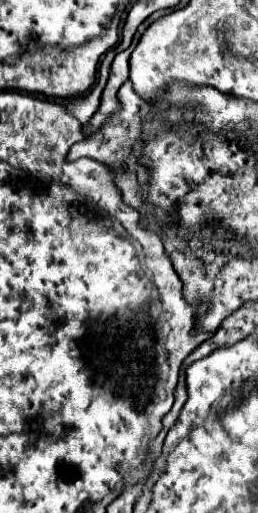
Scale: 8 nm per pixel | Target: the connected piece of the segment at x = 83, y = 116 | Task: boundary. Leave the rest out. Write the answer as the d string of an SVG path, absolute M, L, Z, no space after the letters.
M117 48L117 50L111 50L111 52L107 54L107 58L103 60L103 64L101 64L101 68L99 68L99 72L97 72L97 82L93 84L91 92L89 92L87 96L83 96L83 98L77 98L71 106L67 106L67 110L73 112L73 116L75 116L81 124L89 124L89 120L91 120L93 114L97 112L97 108L99 108L99 98L101 98L101 92L103 92L103 88L105 88L107 74L109 74L109 66L111 66L111 56L117 54L117 52L119 52L119 48Z

